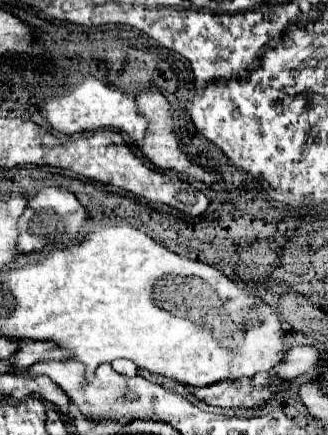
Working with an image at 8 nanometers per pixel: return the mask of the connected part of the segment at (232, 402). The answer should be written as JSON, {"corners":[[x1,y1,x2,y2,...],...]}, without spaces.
{"corners":[[269,371,258,372,251,380,227,380,207,388,187,388,195,398,221,408,251,408,269,400,275,392,285,386,275,374]]}

